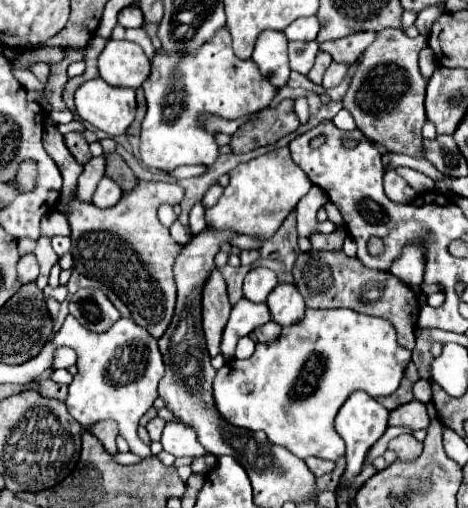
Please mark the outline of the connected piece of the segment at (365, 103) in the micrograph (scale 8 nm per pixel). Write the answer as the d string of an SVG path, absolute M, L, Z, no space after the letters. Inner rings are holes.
M380 30L376 40L362 54L362 62L356 68L348 92L342 98L342 106L352 114L360 132L382 144L388 152L410 154L422 158L422 126L426 80L418 70L418 54L426 46L426 36L408 38L402 30Z

